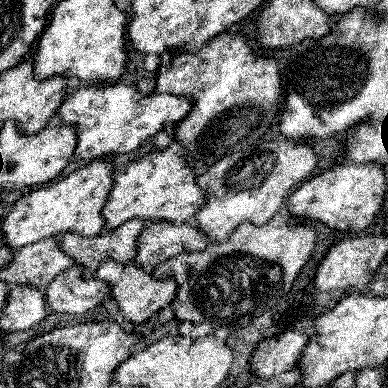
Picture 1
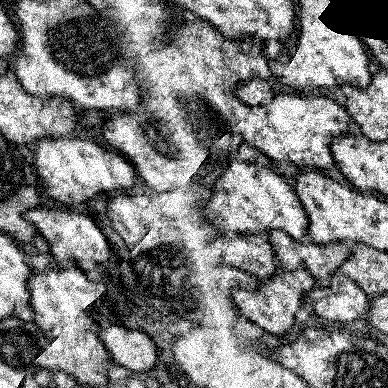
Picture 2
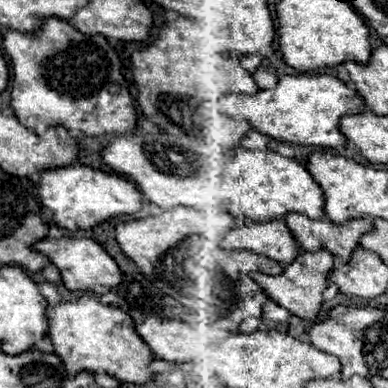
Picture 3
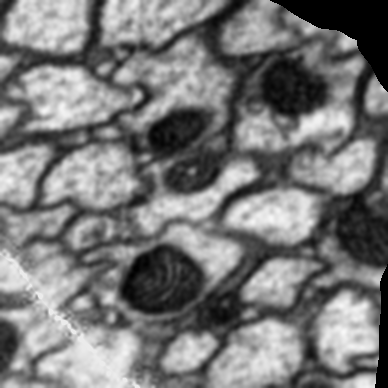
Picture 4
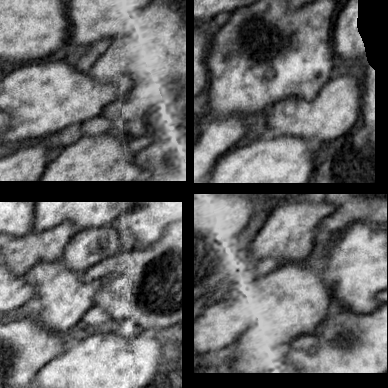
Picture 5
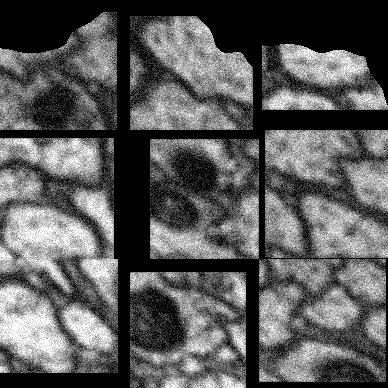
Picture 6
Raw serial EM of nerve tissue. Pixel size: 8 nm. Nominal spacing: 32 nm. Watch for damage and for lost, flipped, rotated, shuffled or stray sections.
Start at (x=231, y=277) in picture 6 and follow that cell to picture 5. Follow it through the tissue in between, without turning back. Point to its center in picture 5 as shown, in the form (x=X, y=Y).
(x=89, y=246)

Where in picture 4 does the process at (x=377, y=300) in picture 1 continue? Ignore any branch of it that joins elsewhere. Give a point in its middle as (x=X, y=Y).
(x=267, y=354)

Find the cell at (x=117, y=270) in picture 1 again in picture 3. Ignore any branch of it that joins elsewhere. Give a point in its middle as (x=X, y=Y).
(x=298, y=288)

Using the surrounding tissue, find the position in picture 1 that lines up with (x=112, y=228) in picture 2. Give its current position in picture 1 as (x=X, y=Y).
(x=308, y=259)

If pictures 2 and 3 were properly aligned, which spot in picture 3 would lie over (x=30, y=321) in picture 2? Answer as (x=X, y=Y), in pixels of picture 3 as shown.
(x=46, y=350)

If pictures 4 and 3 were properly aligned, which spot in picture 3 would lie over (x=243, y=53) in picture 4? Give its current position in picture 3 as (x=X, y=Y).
(x=129, y=38)

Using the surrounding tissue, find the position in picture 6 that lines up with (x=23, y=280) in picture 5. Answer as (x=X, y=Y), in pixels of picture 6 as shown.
(x=307, y=297)

